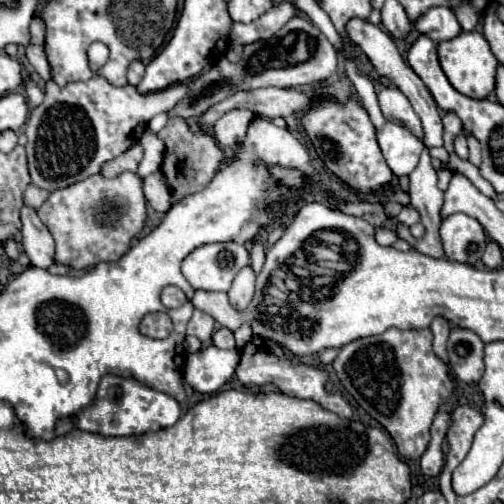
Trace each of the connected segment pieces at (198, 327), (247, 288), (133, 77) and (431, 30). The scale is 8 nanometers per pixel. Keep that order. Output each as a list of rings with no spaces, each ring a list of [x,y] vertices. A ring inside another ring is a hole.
[[[194,310],[194,316],[188,322],[188,332],[186,334],[196,336],[204,344],[204,340],[212,340],[212,334],[216,330],[214,324],[216,322],[212,322],[212,316],[208,316],[202,310]]]
[[[246,266],[238,272],[238,276],[232,282],[232,288],[228,290],[228,296],[230,296],[230,302],[234,308],[248,306],[250,298],[254,296],[254,280],[256,280],[256,274],[250,266]]]
[[[134,60],[130,66],[128,66],[128,82],[132,86],[138,86],[138,82],[142,80],[144,76],[144,64],[140,60]]]
[[[434,6],[434,8],[430,8],[426,14],[422,14],[414,22],[414,28],[416,28],[416,32],[426,34],[434,42],[450,40],[450,38],[458,36],[460,30],[462,30],[458,26],[458,20],[454,18],[454,14],[450,12],[450,8],[446,8],[446,6]]]

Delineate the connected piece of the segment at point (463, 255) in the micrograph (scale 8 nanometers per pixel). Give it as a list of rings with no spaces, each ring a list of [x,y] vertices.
[[[458,212],[444,218],[442,244],[448,260],[476,264],[486,248],[486,232],[476,218]]]

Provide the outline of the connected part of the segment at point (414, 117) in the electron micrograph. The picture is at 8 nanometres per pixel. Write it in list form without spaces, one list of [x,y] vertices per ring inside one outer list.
[[[386,86],[378,92],[378,102],[380,102],[380,110],[386,118],[390,118],[392,122],[400,122],[404,126],[408,126],[418,138],[424,136],[422,132],[422,124],[418,114],[414,112],[414,108],[410,106],[408,98],[396,88],[396,86]]]

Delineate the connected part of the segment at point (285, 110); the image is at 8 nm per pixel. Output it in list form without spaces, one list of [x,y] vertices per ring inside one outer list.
[[[258,88],[258,90],[248,90],[248,92],[236,92],[230,98],[210,106],[204,114],[198,116],[194,130],[208,130],[214,126],[222,114],[236,110],[236,108],[246,108],[254,112],[256,116],[264,118],[276,118],[276,116],[292,116],[296,112],[304,112],[308,100],[312,94],[306,92],[296,92],[296,90],[282,90],[282,88]]]

